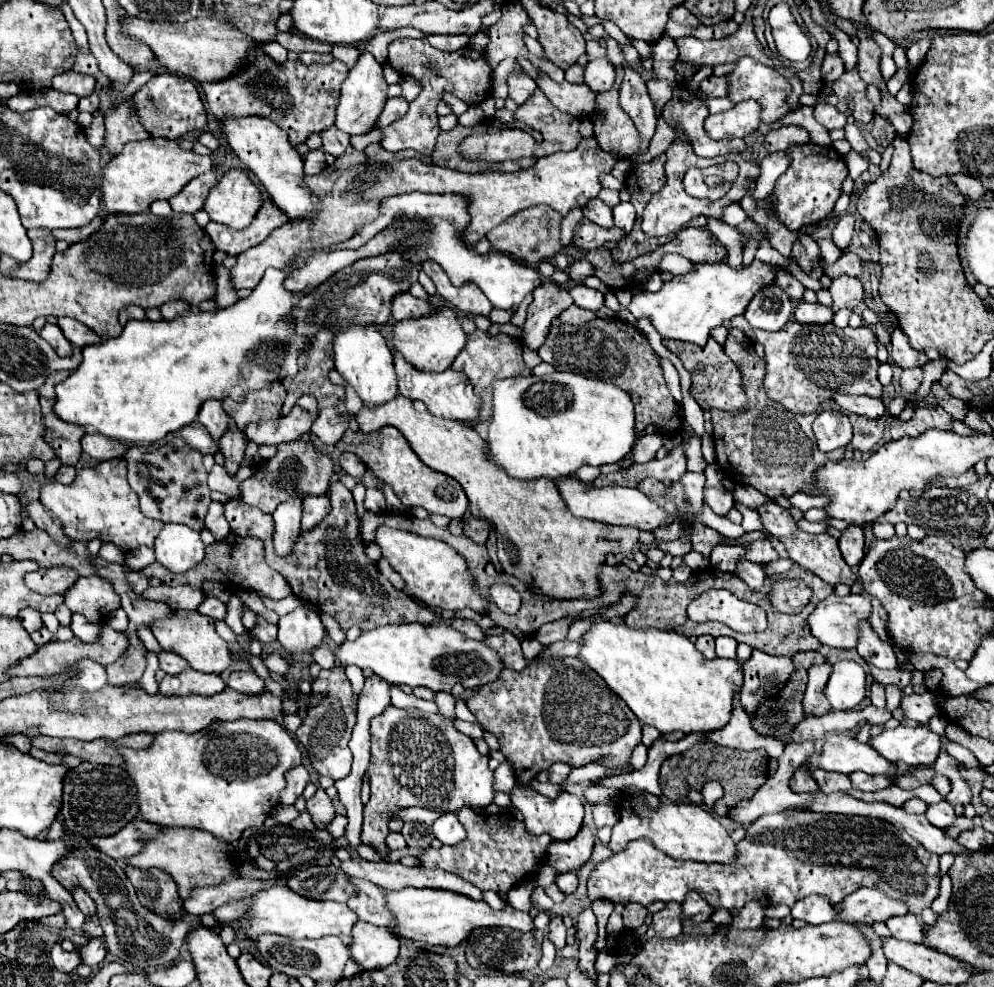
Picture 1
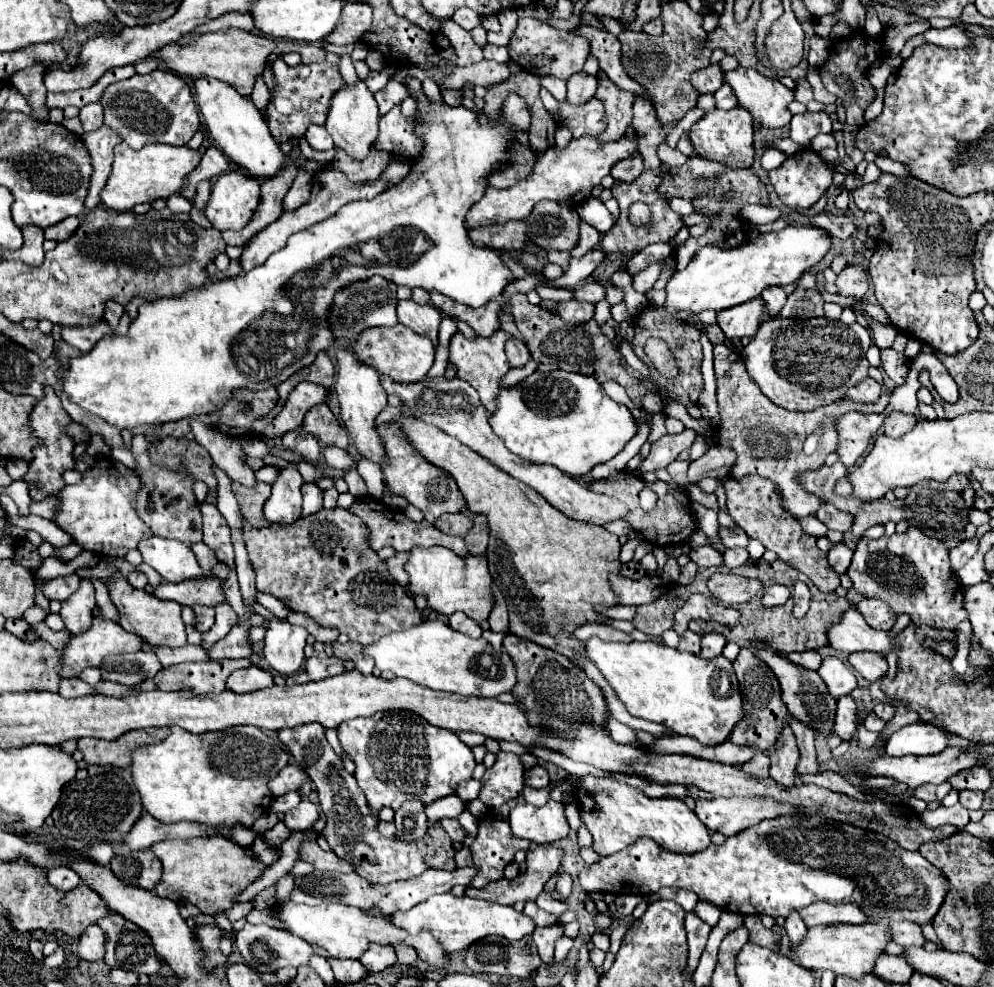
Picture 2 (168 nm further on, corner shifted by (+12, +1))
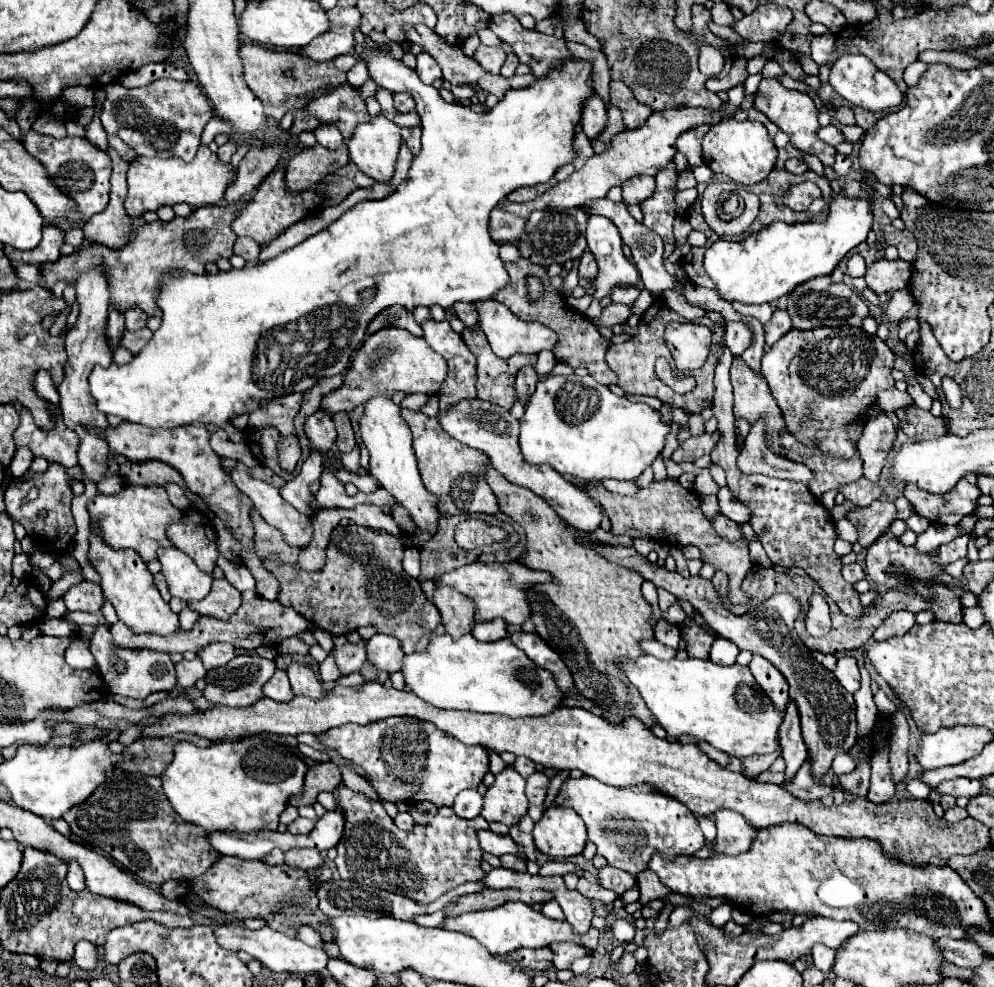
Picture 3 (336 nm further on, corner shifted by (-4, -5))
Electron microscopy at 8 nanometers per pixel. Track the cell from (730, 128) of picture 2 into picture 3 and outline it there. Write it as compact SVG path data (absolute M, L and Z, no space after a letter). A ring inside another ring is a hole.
M724 119L710 127L702 141L702 155L704 163L714 173L724 173L732 181L740 185L754 185L768 177L768 173L774 169L778 151L774 141L770 139L766 127L758 121L736 121L736 119Z

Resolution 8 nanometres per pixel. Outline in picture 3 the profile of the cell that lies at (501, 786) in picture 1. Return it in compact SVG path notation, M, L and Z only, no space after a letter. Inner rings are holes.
M464 789L454 801L454 811L458 817L474 819L480 815L480 809L484 805L484 795L478 789Z

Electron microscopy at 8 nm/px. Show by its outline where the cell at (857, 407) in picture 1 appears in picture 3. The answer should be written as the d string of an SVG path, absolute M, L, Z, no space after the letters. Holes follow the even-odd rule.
M886 389L878 393L878 401L876 401L884 411L896 411L900 407L908 407L912 403L912 397L908 393L900 393L898 389Z

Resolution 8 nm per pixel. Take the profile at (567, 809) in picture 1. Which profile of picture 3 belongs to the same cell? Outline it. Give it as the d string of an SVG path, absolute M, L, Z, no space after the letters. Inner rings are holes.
M548 807L534 825L536 849L550 857L572 857L584 851L586 829L580 815L568 807Z

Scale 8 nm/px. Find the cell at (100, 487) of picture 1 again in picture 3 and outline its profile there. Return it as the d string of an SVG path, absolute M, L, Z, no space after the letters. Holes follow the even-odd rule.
M126 485L116 495L96 495L88 501L88 513L94 535L104 539L112 549L134 549L144 563L154 561L160 545L172 545L166 539L166 525L180 519L180 509L170 503L164 487L160 485Z

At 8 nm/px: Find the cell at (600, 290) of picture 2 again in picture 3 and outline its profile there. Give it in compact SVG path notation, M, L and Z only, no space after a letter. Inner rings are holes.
M616 287L610 293L612 303L622 303L622 305L632 305L634 299L638 297L640 289L638 287Z

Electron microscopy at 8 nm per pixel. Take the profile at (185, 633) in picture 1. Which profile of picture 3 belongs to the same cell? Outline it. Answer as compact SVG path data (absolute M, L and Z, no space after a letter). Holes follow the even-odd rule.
M90 537L90 563L102 577L102 593L114 605L120 621L132 633L154 633L154 635L172 635L180 631L178 613L162 601L162 595L152 583L152 573L146 569L146 563L132 549L112 549L100 541L100 537Z

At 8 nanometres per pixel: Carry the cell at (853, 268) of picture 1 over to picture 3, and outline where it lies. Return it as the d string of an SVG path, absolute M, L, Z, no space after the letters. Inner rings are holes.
M854 254L847 262L847 273L852 278L863 277L866 270L865 260L859 254Z

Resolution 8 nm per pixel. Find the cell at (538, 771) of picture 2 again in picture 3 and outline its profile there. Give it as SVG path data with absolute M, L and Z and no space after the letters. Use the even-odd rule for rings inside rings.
M536 771L534 775L530 775L526 779L526 797L530 803L542 807L546 793L548 793L548 785L550 785L550 777L542 771Z

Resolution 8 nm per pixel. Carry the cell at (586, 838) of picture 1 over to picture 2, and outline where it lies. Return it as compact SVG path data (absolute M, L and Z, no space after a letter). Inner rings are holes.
M538 845L536 849L528 851L528 865L524 875L518 873L514 879L500 879L488 883L482 889L466 887L464 895L480 897L488 901L496 901L502 905L514 905L518 901L534 901L542 891L546 881L558 871L564 851L554 845Z

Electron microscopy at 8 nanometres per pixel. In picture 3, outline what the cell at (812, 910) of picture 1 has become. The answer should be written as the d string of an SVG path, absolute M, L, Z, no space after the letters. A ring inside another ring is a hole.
M814 945L812 947L812 959L814 965L822 971L830 971L832 963L834 963L834 949L828 949L826 945Z

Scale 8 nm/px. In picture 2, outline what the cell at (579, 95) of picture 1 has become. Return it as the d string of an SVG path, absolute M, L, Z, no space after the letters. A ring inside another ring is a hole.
M590 99L580 107L572 107L568 101L560 103L560 123L570 129L574 137L582 135L600 135L606 129L604 105L598 99Z

